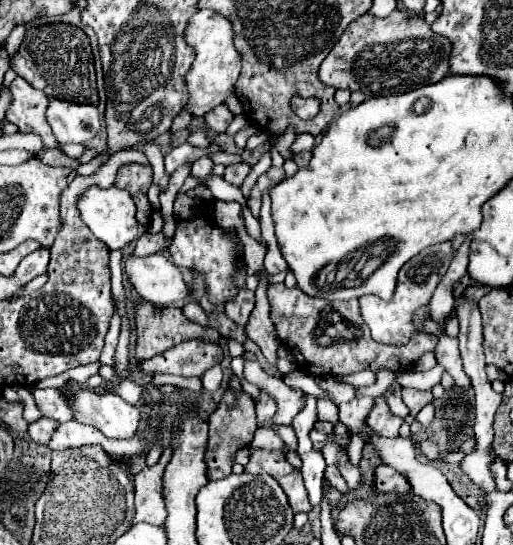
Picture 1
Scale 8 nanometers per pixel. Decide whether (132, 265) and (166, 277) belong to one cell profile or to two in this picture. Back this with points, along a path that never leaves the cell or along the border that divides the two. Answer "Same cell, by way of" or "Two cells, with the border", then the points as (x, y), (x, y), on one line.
Same cell, by way of (149, 275)

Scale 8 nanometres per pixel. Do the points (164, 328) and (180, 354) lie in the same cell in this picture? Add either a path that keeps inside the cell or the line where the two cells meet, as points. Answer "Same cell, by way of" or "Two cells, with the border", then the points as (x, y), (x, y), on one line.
Two cells, with the border (140, 362), (152, 359), (168, 351), (171, 347), (183, 343), (183, 341), (203, 339)

